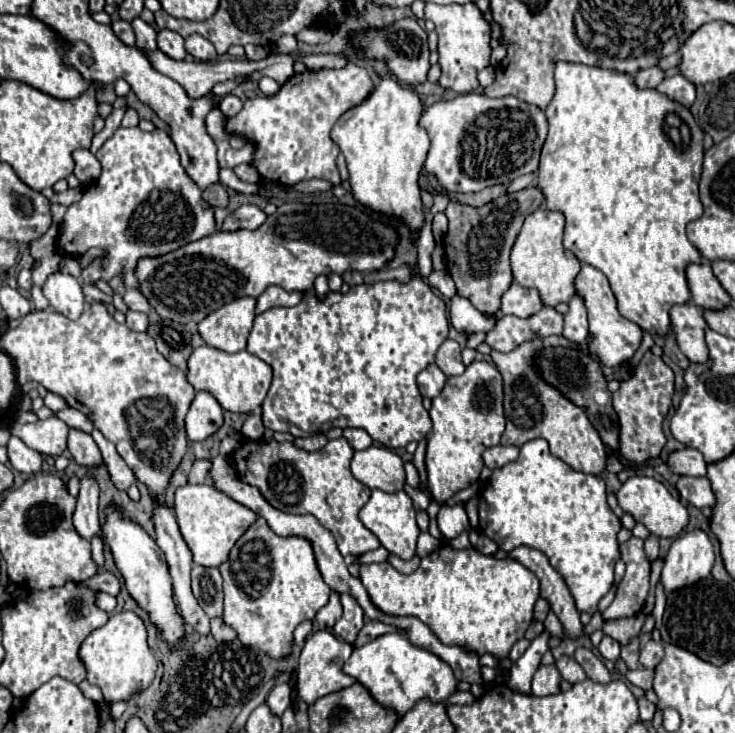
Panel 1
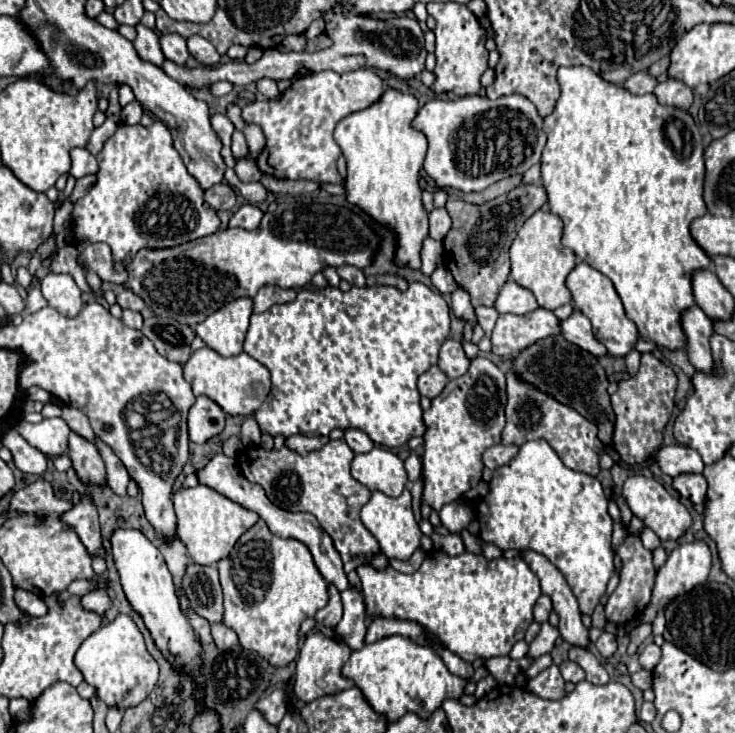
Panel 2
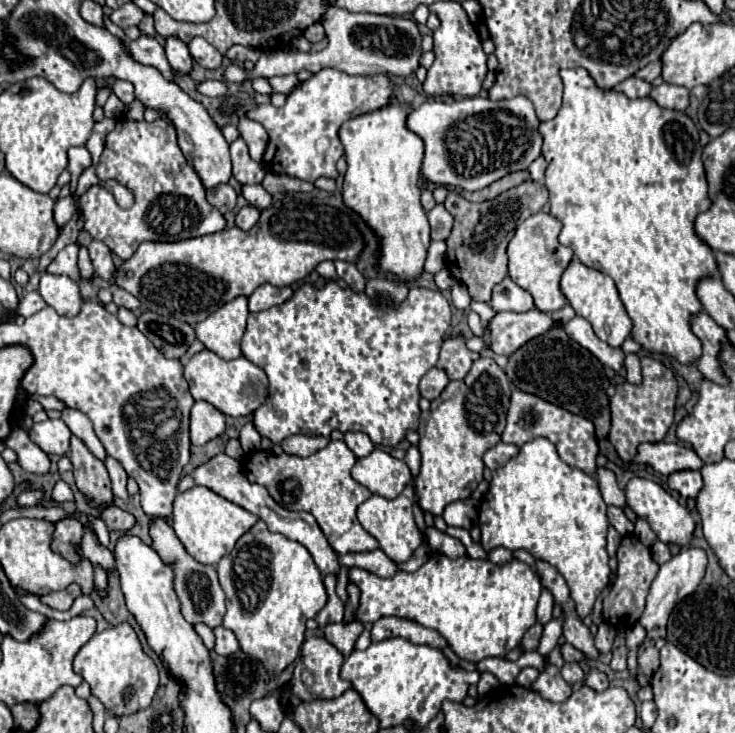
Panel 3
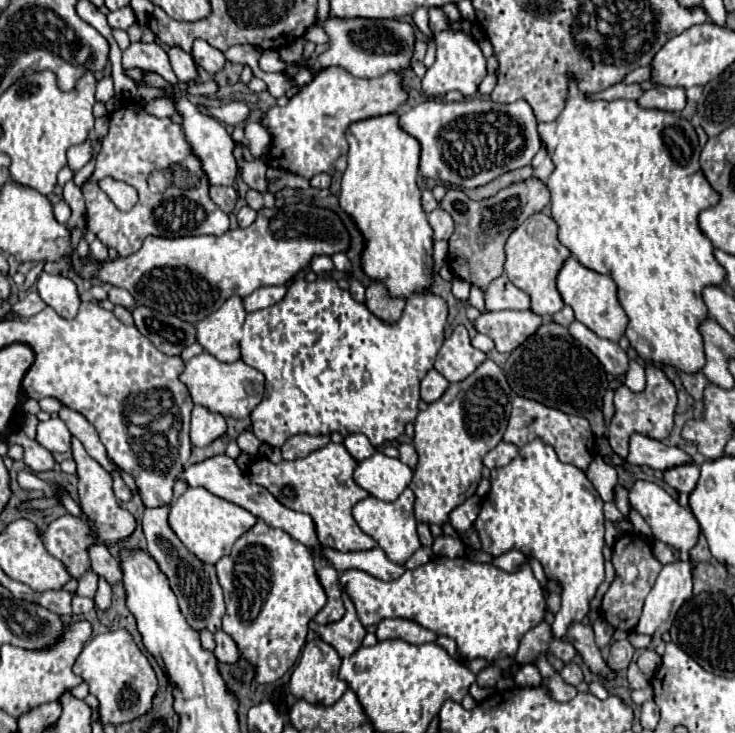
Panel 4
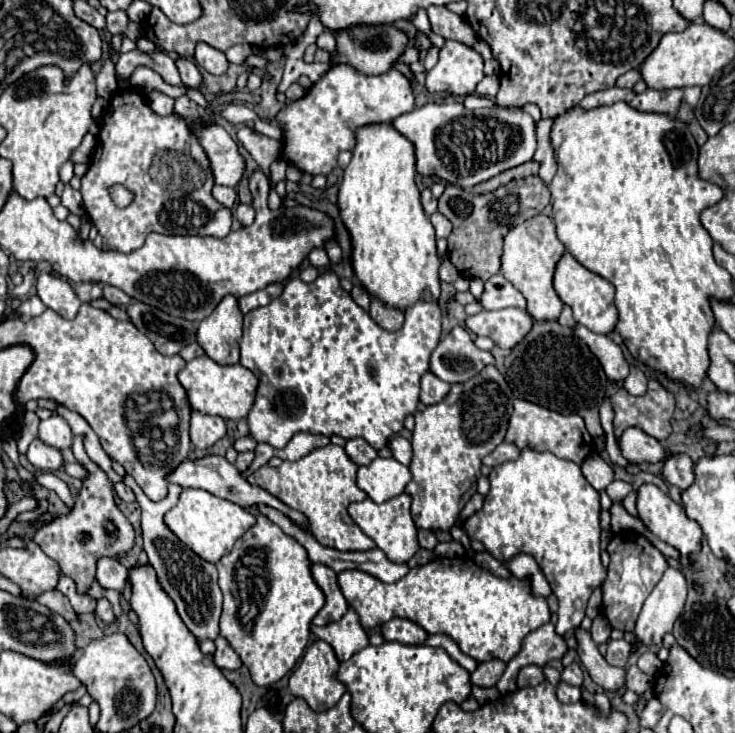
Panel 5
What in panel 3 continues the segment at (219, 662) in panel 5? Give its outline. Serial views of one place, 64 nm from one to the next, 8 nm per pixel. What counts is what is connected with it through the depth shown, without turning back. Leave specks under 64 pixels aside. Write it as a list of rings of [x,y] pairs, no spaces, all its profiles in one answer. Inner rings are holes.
[[[216,626],[214,628],[214,636],[216,636],[214,650],[220,652],[222,656],[230,656],[232,652],[236,652],[236,648],[240,648],[234,632],[228,630],[228,628],[224,628],[224,626]]]

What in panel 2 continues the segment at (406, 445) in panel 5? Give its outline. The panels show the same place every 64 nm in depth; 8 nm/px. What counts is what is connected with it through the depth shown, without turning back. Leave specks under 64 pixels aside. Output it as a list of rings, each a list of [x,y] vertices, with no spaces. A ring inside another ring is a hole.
[[[412,452],[410,456],[408,456],[408,460],[404,462],[404,466],[406,466],[406,474],[408,474],[408,480],[418,480],[418,474],[420,474],[420,470],[422,470],[422,464],[420,464],[420,456],[416,454],[416,452]]]

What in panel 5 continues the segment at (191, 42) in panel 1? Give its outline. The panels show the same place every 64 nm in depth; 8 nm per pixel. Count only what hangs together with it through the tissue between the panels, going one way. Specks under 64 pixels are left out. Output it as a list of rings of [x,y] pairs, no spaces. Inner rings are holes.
[[[206,42],[196,44],[194,60],[198,66],[202,66],[210,74],[224,74],[228,70],[228,60],[226,60],[224,52],[208,46]]]

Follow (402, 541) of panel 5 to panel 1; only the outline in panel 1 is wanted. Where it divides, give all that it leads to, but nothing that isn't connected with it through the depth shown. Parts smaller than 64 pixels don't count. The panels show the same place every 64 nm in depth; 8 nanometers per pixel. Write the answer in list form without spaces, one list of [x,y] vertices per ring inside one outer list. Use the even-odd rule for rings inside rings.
[[[372,490],[370,500],[360,510],[360,520],[370,532],[374,532],[378,536],[378,540],[382,542],[384,548],[388,548],[388,552],[400,556],[402,560],[414,558],[420,528],[416,524],[414,504],[404,490],[398,490],[398,492],[392,492],[392,494],[382,492],[382,490]]]

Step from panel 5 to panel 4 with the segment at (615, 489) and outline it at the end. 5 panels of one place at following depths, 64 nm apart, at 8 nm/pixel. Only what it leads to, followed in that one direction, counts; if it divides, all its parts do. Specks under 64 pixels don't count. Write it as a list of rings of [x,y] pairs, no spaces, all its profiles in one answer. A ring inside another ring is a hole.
[[[616,486],[616,506],[624,516],[630,516],[630,502],[628,502],[628,490],[622,486]]]

